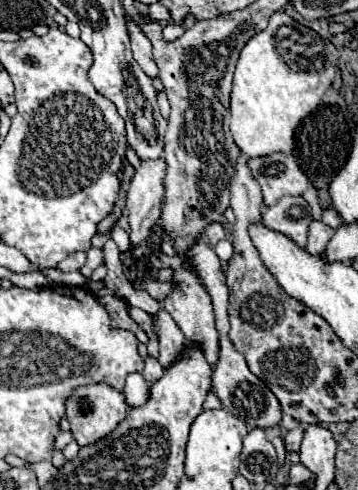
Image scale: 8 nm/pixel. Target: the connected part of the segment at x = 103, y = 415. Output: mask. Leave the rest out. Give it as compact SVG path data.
M105 383L79 387L67 401L67 419L71 423L71 433L73 433L75 441L79 443L79 447L85 447L89 443L95 443L97 439L109 435L121 423L121 419L125 419L127 409L129 407L125 403L123 393L115 391L113 387L109 387Z

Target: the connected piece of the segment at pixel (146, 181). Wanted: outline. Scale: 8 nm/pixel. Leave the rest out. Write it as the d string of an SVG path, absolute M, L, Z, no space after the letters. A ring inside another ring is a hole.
M147 159L135 171L129 193L127 211L131 225L131 245L139 245L147 239L149 229L161 217L161 199L165 195L165 159Z

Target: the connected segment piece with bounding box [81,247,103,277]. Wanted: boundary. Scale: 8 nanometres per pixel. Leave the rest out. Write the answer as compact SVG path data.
M91 247L91 249L87 251L87 263L85 263L85 267L81 269L81 273L83 273L85 277L89 277L99 265L103 265L103 251Z

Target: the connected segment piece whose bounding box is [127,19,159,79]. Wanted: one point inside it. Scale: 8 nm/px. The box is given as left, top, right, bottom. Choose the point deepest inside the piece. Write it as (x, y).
(141, 47)

